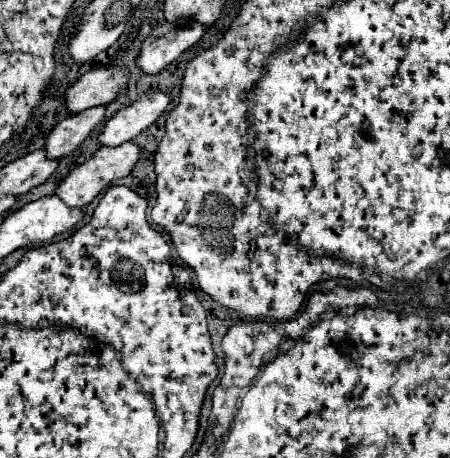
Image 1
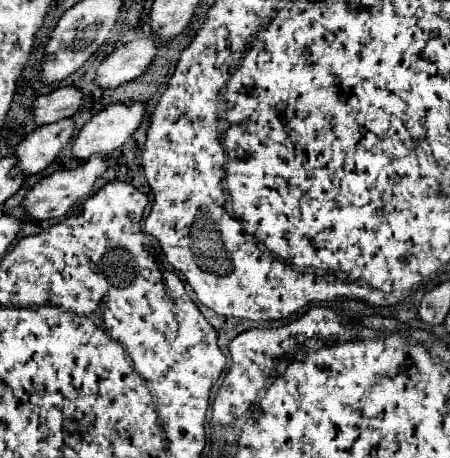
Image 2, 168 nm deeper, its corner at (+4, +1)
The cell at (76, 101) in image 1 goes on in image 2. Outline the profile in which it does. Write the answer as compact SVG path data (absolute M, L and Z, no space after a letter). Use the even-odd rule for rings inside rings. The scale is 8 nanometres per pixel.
M64 85L48 95L40 95L34 101L34 117L38 125L54 123L64 117L72 117L84 107L84 93L74 85Z

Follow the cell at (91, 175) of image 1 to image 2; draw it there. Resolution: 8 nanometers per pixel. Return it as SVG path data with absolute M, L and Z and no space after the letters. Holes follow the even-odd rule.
M92 155L88 161L80 163L76 169L64 169L64 171L54 171L50 177L44 177L40 183L36 183L30 193L24 199L24 209L26 213L36 219L36 221L44 221L44 219L60 219L64 217L72 205L76 201L80 201L82 197L86 197L92 189L96 179L110 167L110 159L108 155Z

